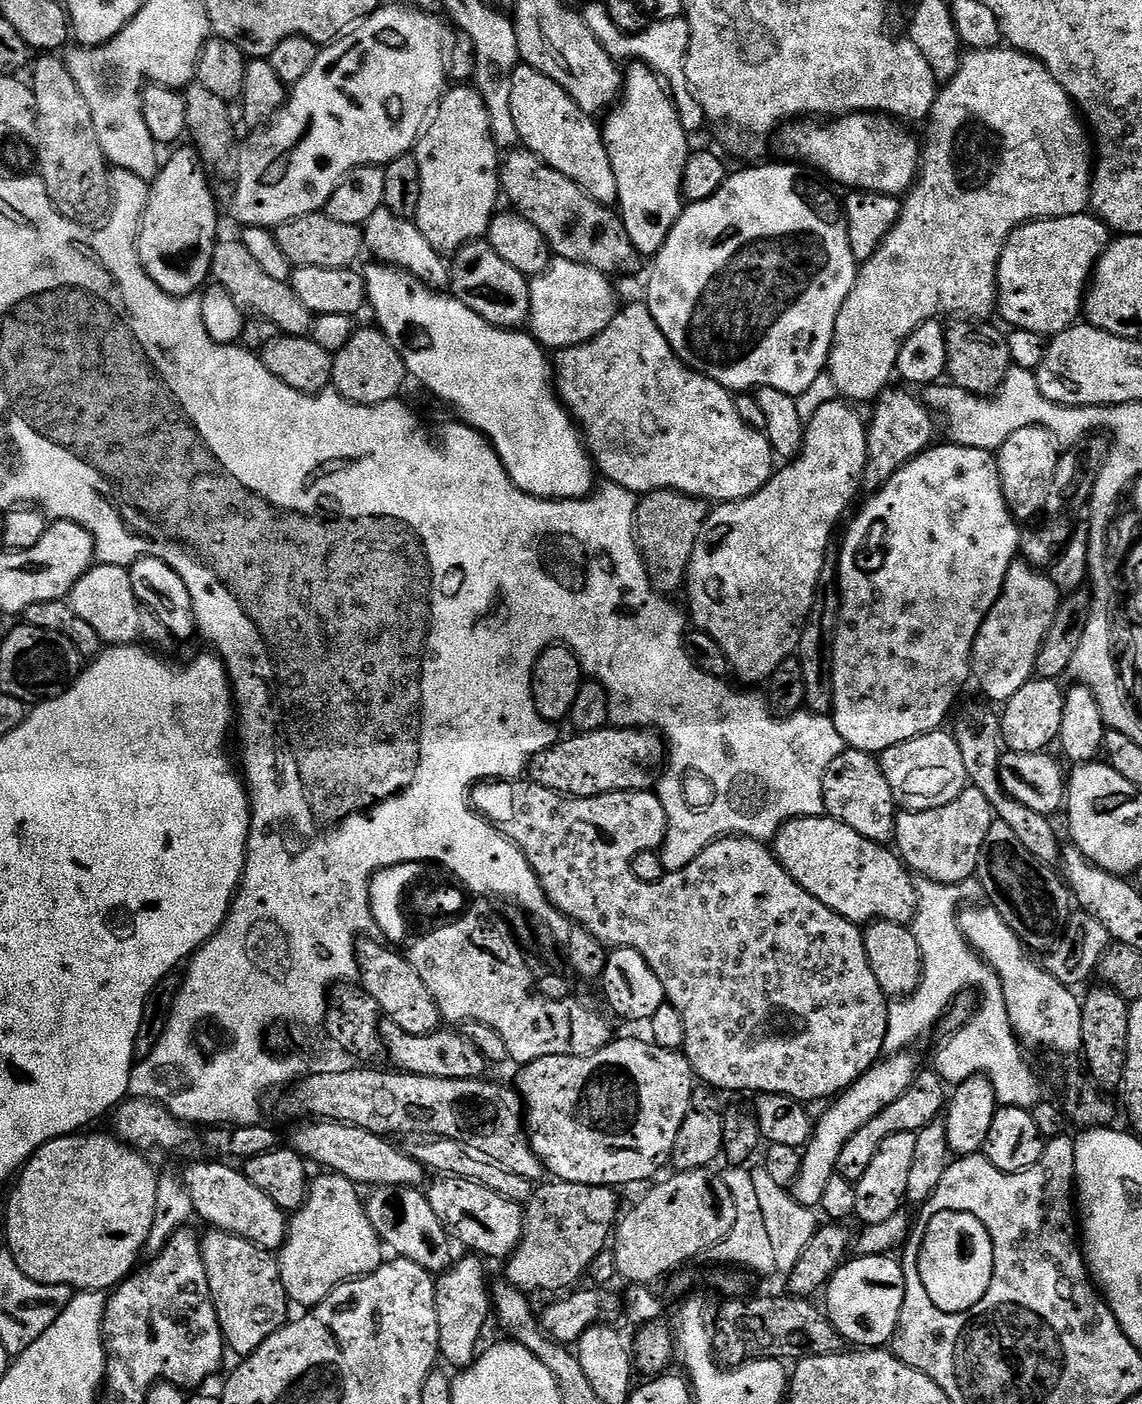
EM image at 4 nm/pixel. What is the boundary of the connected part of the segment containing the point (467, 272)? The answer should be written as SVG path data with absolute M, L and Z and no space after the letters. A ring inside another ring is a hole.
M486 240L467 244L453 255L449 265L449 287L455 299L461 300L466 307L474 310L474 314L478 314L483 320L493 324L495 328L519 329L530 314L529 289L531 283L529 279L510 266L508 262L502 260Z

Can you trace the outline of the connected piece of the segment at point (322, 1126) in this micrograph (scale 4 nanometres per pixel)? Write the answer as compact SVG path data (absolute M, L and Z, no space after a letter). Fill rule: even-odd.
M330 1120L304 1122L293 1134L290 1146L305 1161L321 1164L321 1169L337 1176L345 1176L357 1186L370 1184L377 1188L398 1187L419 1189L425 1183L426 1169L412 1155L395 1148L391 1139L374 1134L370 1130L355 1128L349 1124L333 1124Z

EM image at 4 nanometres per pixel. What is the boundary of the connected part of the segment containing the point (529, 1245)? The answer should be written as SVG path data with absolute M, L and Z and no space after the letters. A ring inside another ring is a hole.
M565 1180L548 1183L541 1183L523 1205L524 1237L506 1260L507 1283L525 1294L560 1294L564 1292L563 1288L571 1289L571 1284L603 1254L604 1247L607 1244L609 1247L614 1225L622 1212L620 1200L613 1189L571 1184Z

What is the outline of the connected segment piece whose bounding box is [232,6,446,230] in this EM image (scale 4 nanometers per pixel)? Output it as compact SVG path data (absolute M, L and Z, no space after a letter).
M381 6L355 30L341 36L334 43L320 48L320 53L313 68L310 69L310 74L306 74L306 78L302 78L302 82L291 85L290 91L287 93L287 100L283 108L276 113L274 122L253 131L251 133L253 136L245 144L243 141L242 147L239 149L238 163L234 169L236 193L232 196L232 212L236 215L240 226L275 230L286 222L321 211L328 204L330 194L334 194L334 190L339 186L341 180L349 176L353 168L387 166L392 160L409 155L415 149L416 142L426 127L426 121L433 115L436 105L440 103L440 98L446 91L446 83L444 84L444 78L446 80L446 48L443 48L444 24L438 17L432 15L436 14L429 14L427 11L407 6L401 6L401 8Z

